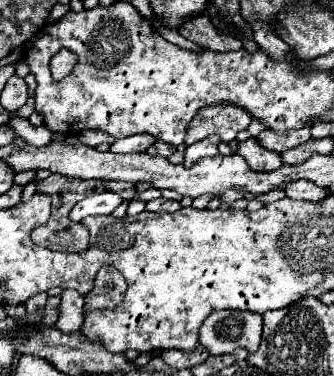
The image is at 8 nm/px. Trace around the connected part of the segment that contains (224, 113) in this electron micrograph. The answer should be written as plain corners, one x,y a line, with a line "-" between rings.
219,103
201,109
187,127
185,145
193,145
215,133
221,137
223,143
229,143
235,139
239,131
247,129
249,123
251,123
251,115
231,103

